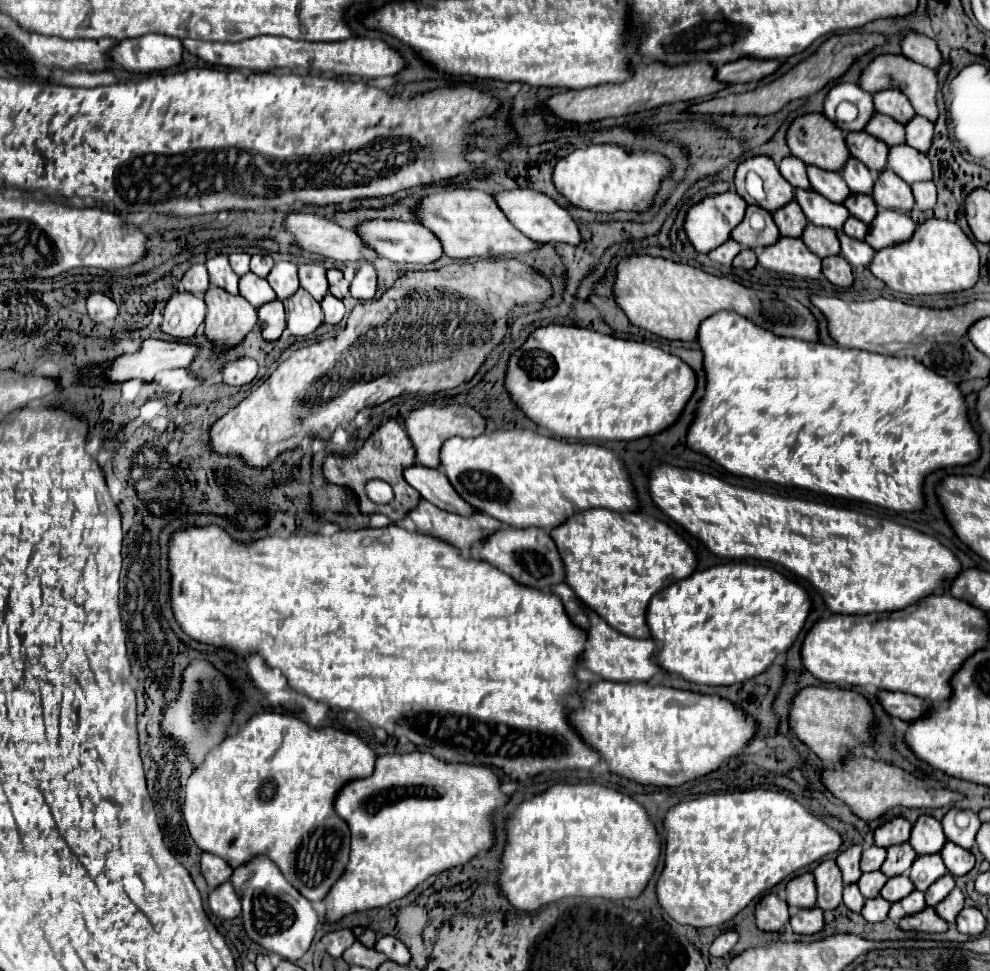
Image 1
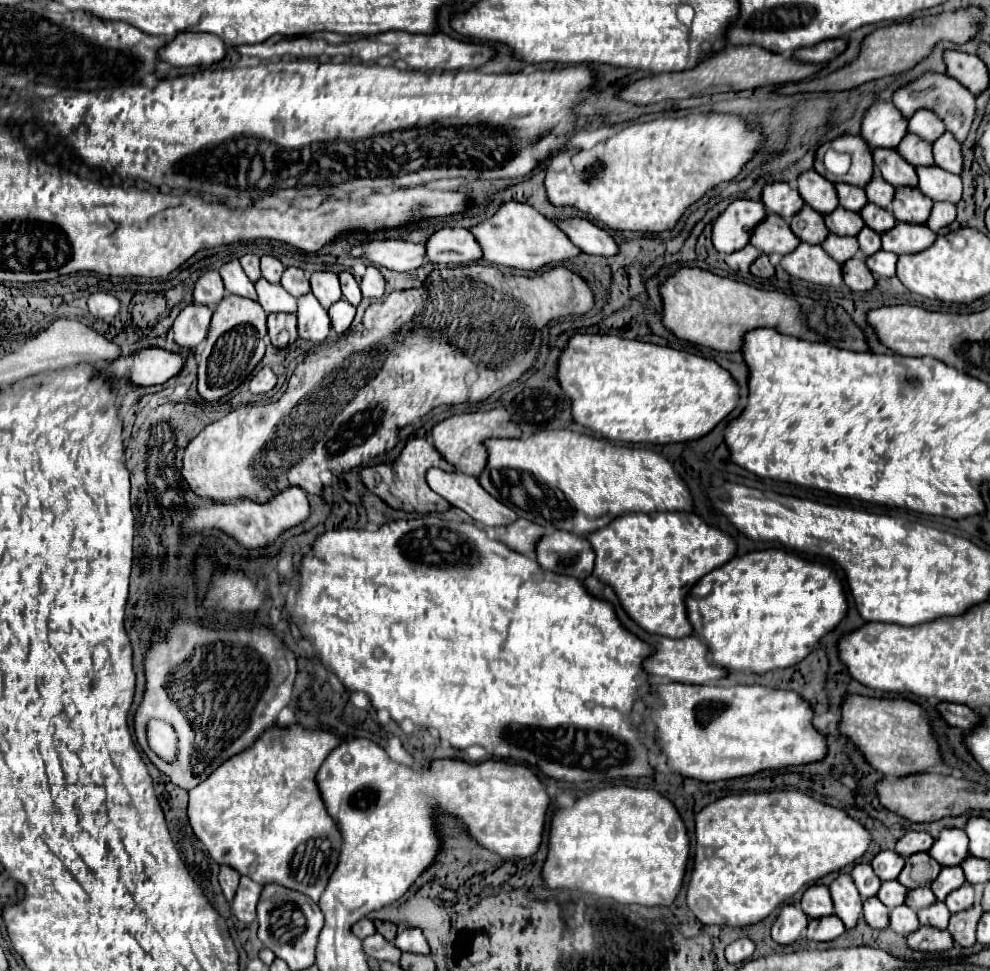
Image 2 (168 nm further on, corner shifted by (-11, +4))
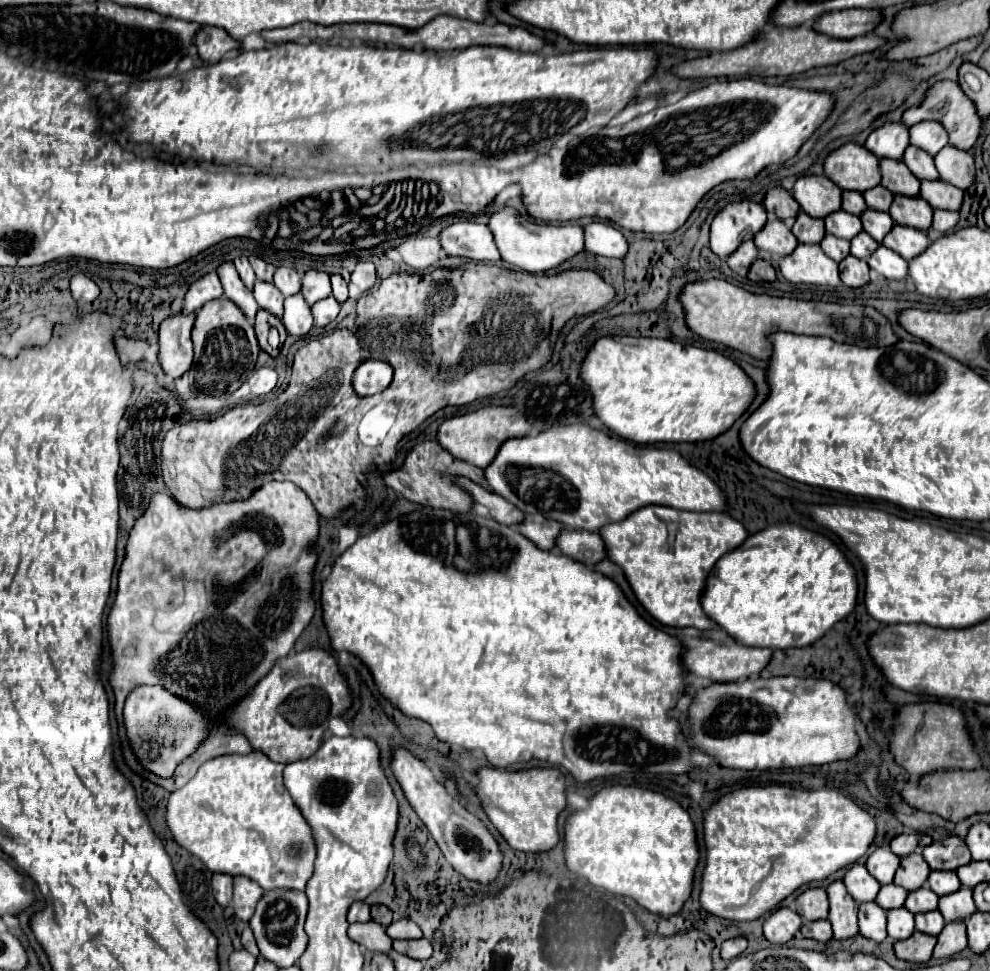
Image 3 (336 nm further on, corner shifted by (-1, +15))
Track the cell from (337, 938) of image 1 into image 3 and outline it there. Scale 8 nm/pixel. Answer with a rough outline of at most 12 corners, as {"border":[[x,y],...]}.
{"border":[[357,901],[349,907],[347,921],[371,921],[369,905]]}

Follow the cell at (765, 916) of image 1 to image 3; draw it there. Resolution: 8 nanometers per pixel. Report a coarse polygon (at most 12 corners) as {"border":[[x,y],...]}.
{"border":[[781,907],[765,919],[767,941],[783,945],[799,931],[801,917]]}

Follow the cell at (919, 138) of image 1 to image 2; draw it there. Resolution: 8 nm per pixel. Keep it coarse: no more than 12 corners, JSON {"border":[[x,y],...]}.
{"border":[[947,132],[933,144],[939,168],[961,174],[961,144]]}

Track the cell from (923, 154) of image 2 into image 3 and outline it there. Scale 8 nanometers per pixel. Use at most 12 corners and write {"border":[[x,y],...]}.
{"border":[[915,145],[903,163],[917,179],[939,179],[933,157]]}

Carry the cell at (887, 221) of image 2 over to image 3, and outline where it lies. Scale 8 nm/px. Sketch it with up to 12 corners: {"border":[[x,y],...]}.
{"border":[[861,213],[863,229],[879,243],[893,227],[889,213]]}

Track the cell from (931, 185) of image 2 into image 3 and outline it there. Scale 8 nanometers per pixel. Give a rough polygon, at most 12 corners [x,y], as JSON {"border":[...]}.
{"border":[[921,181],[931,207],[959,211],[963,191],[947,181]]}

